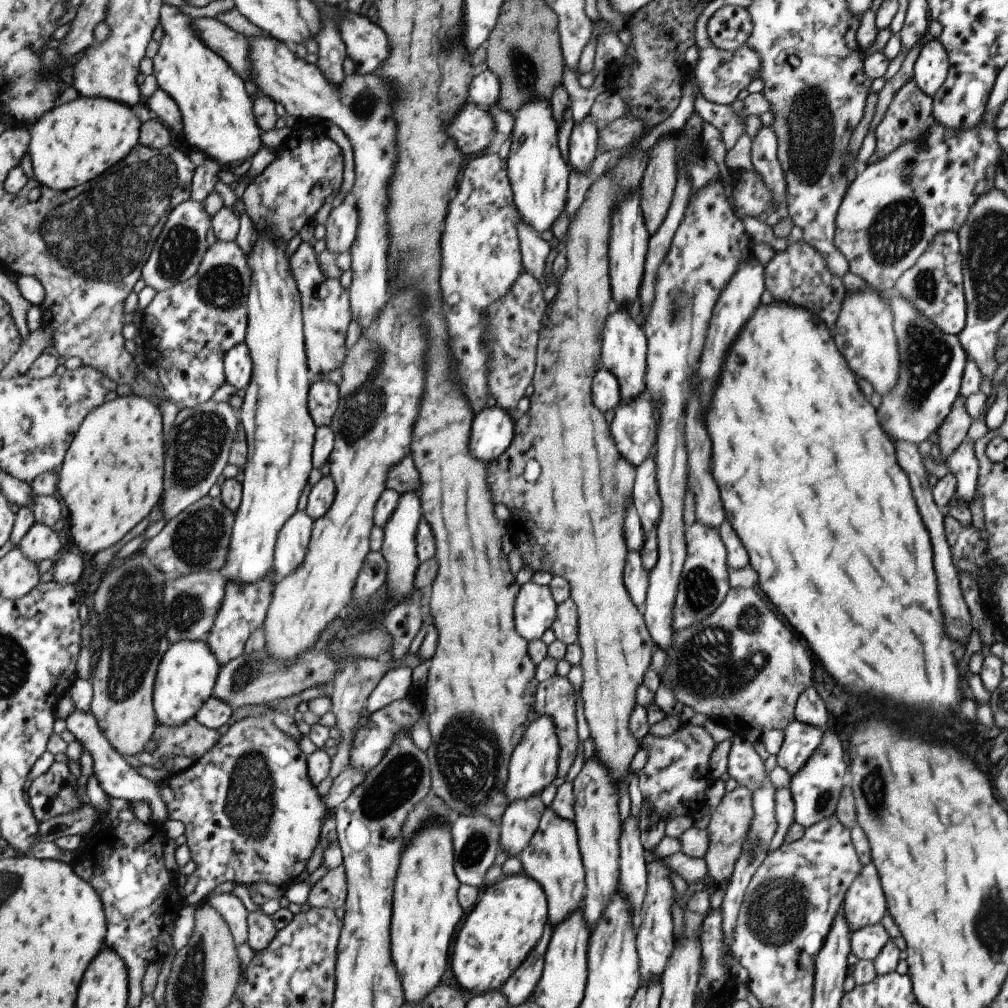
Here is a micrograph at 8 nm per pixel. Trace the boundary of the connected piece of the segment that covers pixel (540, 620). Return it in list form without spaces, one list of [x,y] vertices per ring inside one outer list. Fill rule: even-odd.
[[[527,582],[520,586],[515,598],[513,620],[515,632],[527,643],[538,640],[551,627],[556,614],[556,605],[548,586]]]

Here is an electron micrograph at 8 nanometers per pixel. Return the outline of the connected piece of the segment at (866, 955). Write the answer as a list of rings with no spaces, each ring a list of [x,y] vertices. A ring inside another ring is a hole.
[[[880,923],[850,932],[849,947],[858,960],[875,960],[879,950],[887,944],[887,932]]]

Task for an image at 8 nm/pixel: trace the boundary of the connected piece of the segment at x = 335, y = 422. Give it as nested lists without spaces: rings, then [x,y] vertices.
[[[399,290],[387,300],[381,316],[363,328],[351,350],[339,366],[341,381],[337,383],[339,400],[329,429],[333,434],[332,452],[329,456],[329,476],[335,486],[335,499],[331,507],[312,522],[311,540],[301,566],[295,572],[278,578],[273,584],[272,596],[261,626],[265,634],[265,652],[279,662],[295,659],[299,652],[314,646],[322,631],[349,603],[355,580],[362,562],[370,551],[368,548],[372,515],[377,498],[383,492],[385,472],[397,464],[411,442],[411,426],[417,418],[419,396],[423,388],[423,352],[425,334],[419,328],[419,300],[413,290]]]

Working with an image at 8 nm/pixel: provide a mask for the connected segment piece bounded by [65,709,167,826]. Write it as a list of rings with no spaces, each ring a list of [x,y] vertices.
[[[75,709],[65,719],[65,726],[75,737],[75,741],[91,754],[93,776],[95,776],[95,780],[97,780],[101,791],[105,792],[111,798],[125,800],[127,803],[145,802],[151,810],[150,822],[162,826],[167,818],[167,807],[165,806],[165,802],[161,800],[161,796],[159,796],[157,784],[137,774],[131,766],[125,763],[121,754],[111,748],[111,744],[108,744],[105,736],[97,728],[93,714],[90,711],[81,712],[81,710]]]

